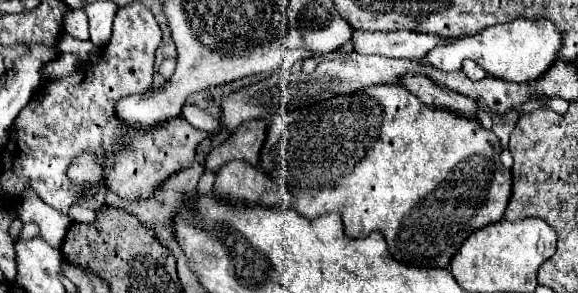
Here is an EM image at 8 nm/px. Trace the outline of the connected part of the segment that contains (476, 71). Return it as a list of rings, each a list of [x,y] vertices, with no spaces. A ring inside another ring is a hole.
[[[472,60],[463,62],[463,71],[471,80],[480,80],[487,76],[487,73]]]

